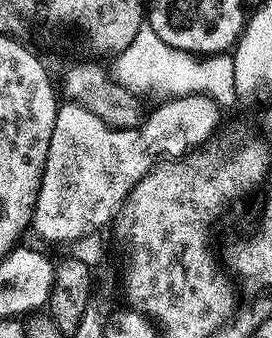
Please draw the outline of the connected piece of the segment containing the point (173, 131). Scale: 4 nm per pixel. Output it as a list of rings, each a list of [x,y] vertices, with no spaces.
[[[192,93],[184,97],[174,97],[149,111],[144,121],[136,128],[139,139],[147,143],[147,159],[139,159],[139,163],[148,163],[151,167],[162,157],[180,158],[187,151],[198,148],[212,138],[218,128],[216,119],[222,117],[223,111],[215,98],[206,93]]]

